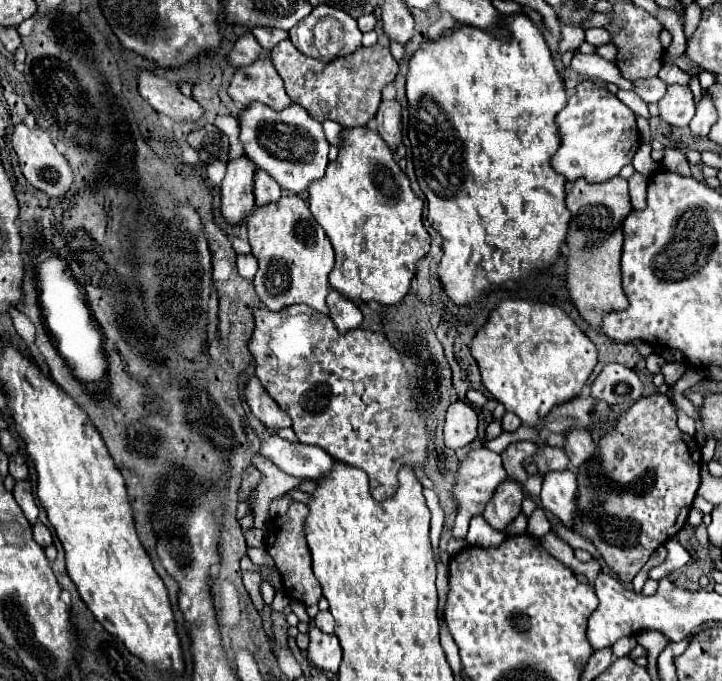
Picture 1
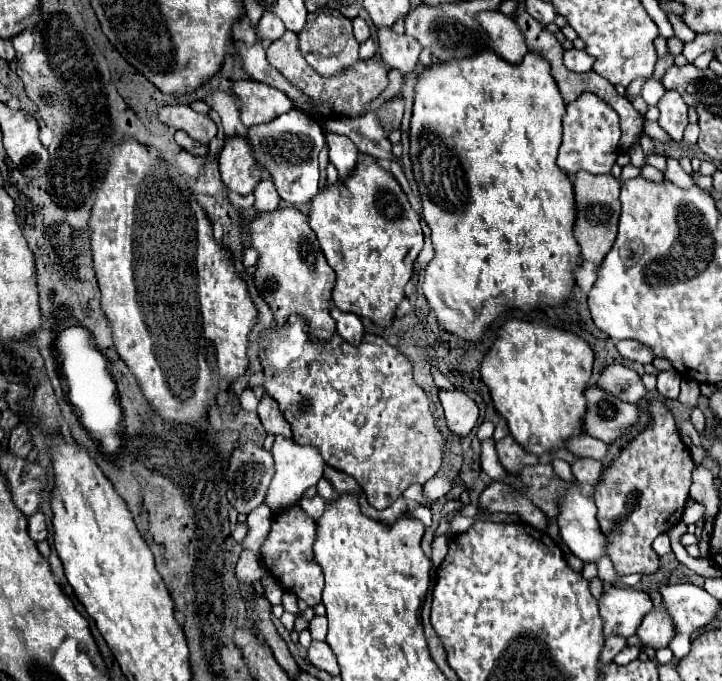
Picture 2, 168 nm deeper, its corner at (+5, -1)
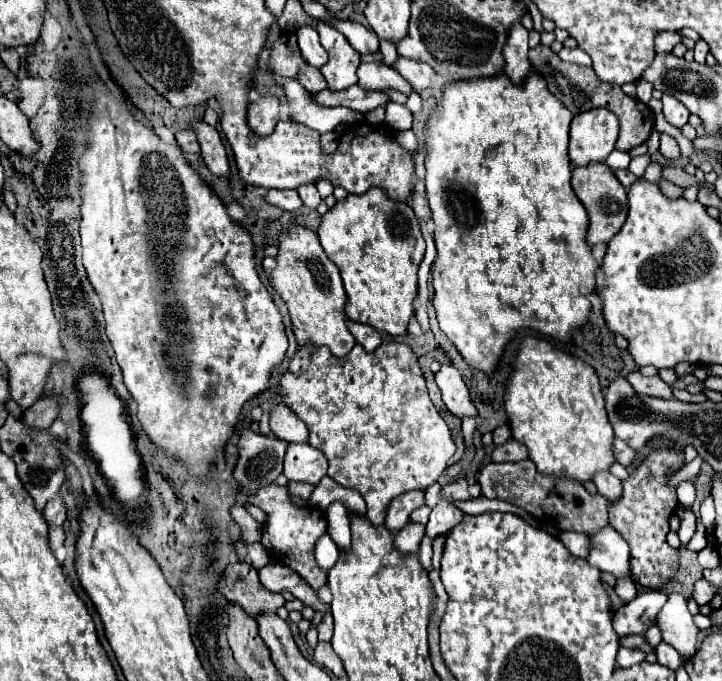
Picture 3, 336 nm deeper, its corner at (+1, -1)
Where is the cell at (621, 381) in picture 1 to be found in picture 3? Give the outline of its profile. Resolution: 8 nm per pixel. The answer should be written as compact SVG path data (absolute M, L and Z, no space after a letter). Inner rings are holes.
M638 371L636 373L628 373L628 383L634 387L634 391L638 391L640 395L648 395L648 397L660 397L660 399L672 399L672 391L670 387L660 379L660 377L642 377Z

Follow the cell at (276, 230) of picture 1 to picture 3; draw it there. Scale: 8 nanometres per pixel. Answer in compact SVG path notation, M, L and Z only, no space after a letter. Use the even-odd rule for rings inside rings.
M290 225L280 233L276 267L270 273L270 285L288 307L292 331L298 345L326 345L336 357L344 357L354 347L356 341L346 327L346 291L342 285L342 277L338 273L338 267L324 253L318 235L312 229Z

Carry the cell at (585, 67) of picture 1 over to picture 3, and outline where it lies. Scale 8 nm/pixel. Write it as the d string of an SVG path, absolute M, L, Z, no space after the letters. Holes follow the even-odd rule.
M562 49L560 53L558 53L558 57L562 59L562 61L568 61L568 63L576 63L576 65L592 65L592 59L590 59L590 55L586 53L586 51L582 51L582 49Z

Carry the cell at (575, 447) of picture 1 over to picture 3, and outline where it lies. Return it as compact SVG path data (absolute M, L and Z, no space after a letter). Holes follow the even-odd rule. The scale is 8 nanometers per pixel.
M598 471L592 481L598 487L598 493L604 495L606 499L610 499L610 501L620 497L620 493L622 493L622 485L620 485L622 481L618 477L614 477L612 473L608 473L608 471Z

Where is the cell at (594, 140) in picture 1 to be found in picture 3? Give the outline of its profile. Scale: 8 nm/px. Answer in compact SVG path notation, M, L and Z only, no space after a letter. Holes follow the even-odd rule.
M592 109L576 115L570 125L570 163L574 167L604 163L614 151L620 133L618 125L618 117L608 109Z

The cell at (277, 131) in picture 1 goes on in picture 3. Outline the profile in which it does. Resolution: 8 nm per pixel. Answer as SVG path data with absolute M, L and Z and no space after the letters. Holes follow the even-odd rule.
M314 183L300 185L296 191L298 191L298 195L300 195L302 203L304 203L306 207L310 207L310 209L316 209L316 207L318 207L318 203L322 201L322 199L320 199L320 195L318 195L318 189L316 189L316 185L314 185Z

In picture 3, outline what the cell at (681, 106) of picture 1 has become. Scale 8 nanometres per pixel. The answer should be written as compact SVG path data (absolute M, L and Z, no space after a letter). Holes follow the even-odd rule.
M664 95L662 97L662 103L664 103L664 117L670 125L682 129L686 123L688 123L688 109L678 101L674 99L672 95Z

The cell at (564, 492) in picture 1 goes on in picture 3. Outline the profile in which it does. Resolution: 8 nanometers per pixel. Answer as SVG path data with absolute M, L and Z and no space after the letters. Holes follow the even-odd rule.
M606 525L600 531L596 531L596 535L588 537L590 537L590 553L586 561L592 567L608 571L614 577L630 575L628 543L624 541L622 535L618 535L616 529L612 529L612 525Z

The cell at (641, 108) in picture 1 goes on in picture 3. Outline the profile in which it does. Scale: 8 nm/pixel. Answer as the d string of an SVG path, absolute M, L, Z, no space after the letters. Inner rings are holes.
M660 133L660 153L662 153L666 159L678 159L678 157L680 157L680 147L678 147L676 139L672 139L672 137L666 135L666 133Z

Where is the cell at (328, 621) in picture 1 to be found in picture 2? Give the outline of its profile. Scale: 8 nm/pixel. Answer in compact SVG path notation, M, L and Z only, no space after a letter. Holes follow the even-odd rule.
M314 617L312 621L310 621L310 635L312 635L312 639L318 639L318 641L324 641L326 639L326 617Z

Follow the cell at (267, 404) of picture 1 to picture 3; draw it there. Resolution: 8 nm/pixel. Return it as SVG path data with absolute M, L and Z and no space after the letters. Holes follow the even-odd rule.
M284 403L272 405L270 429L278 439L284 439L288 443L306 443L308 439L308 429Z

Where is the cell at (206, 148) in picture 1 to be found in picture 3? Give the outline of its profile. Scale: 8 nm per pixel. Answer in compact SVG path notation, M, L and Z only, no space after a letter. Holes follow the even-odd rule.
M186 129L186 131L178 131L176 133L176 141L180 145L180 149L184 153L200 153L200 145L196 141L196 135L192 129Z

